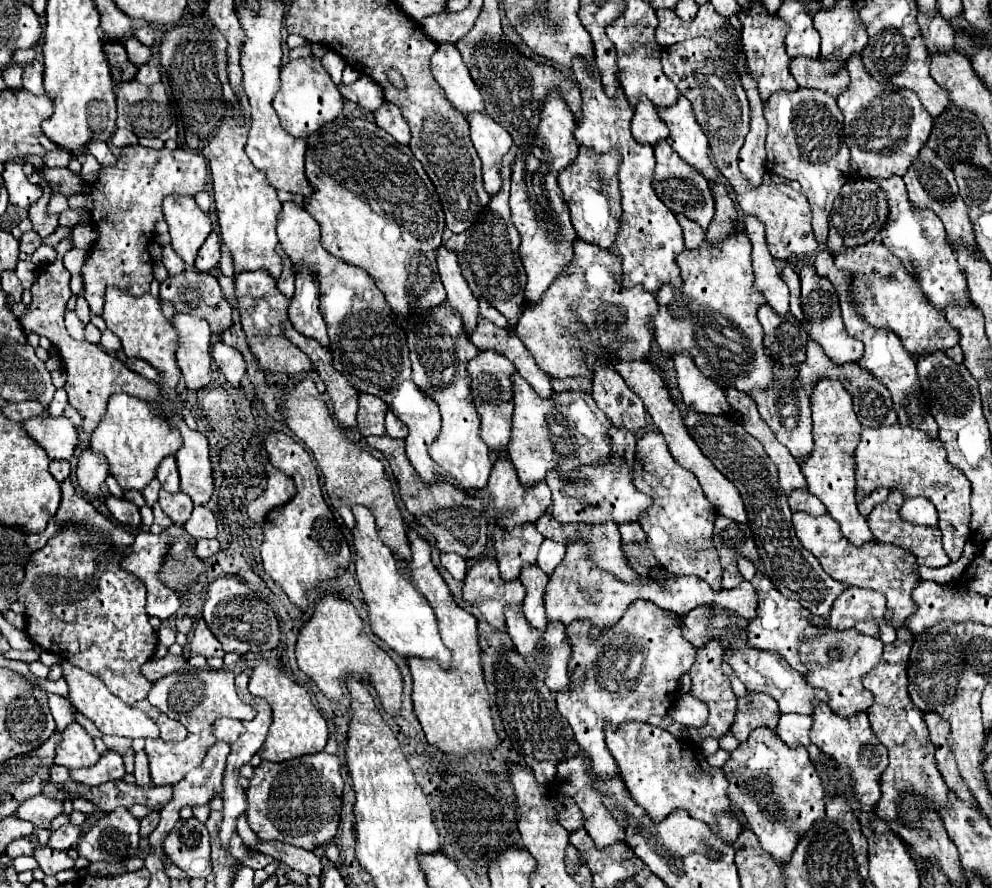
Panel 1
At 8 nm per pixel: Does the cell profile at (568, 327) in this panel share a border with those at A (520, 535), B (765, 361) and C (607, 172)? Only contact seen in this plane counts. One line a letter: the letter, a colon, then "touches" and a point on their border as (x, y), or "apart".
A: apart
B: touches (652, 318)
C: touches (593, 244)

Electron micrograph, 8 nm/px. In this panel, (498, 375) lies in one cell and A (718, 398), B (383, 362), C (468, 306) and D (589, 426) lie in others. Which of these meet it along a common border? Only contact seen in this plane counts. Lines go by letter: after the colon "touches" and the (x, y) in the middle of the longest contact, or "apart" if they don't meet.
A: apart
B: apart
C: apart
D: touches (512, 412)

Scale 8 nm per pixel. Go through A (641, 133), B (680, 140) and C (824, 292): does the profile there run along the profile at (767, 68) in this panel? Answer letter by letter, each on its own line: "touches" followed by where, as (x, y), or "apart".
A: apart
B: apart
C: apart

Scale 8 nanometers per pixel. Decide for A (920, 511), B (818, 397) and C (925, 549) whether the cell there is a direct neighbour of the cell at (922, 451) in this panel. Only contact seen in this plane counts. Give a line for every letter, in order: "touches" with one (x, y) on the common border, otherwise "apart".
A: touches (930, 503)
B: touches (854, 462)
C: touches (942, 544)

